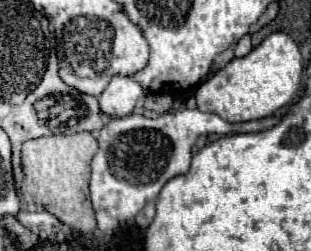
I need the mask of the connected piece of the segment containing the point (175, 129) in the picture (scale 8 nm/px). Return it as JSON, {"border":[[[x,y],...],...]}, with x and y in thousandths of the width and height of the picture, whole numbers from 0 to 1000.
{"border":[[[585,434],[585,442],[540,442],[508,466],[457,466],[457,458],[418,458],[360,474],[315,546],[315,610],[296,633],[296,713],[289,713],[289,785],[315,873],[315,912],[334,936],[360,936],[399,880],[431,873],[437,849],[476,809],[495,801],[514,769],[514,753],[566,697],[585,697],[611,673],[617,633],[617,578],[643,538],[740,538],[740,530],[833,526],[887,498],[900,470],[865,466],[842,478],[768,490],[746,498],[727,490],[695,450],[656,450],[637,434]]]}

